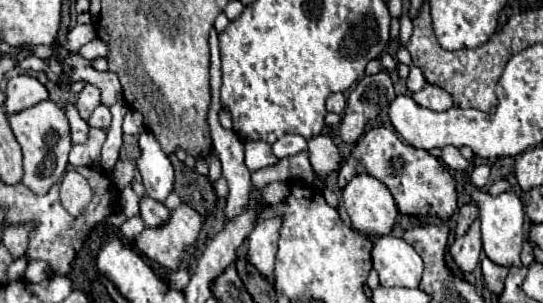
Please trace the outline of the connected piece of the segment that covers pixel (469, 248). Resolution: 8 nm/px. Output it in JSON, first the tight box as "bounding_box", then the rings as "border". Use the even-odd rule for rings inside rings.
{"bounding_box":[450,219,482,273],"border":[[[478,219],[470,227],[470,231],[464,237],[458,237],[450,245],[450,257],[454,263],[460,267],[464,273],[472,273],[474,267],[478,265],[478,255],[482,251],[482,241],[480,241],[480,223]]]}

